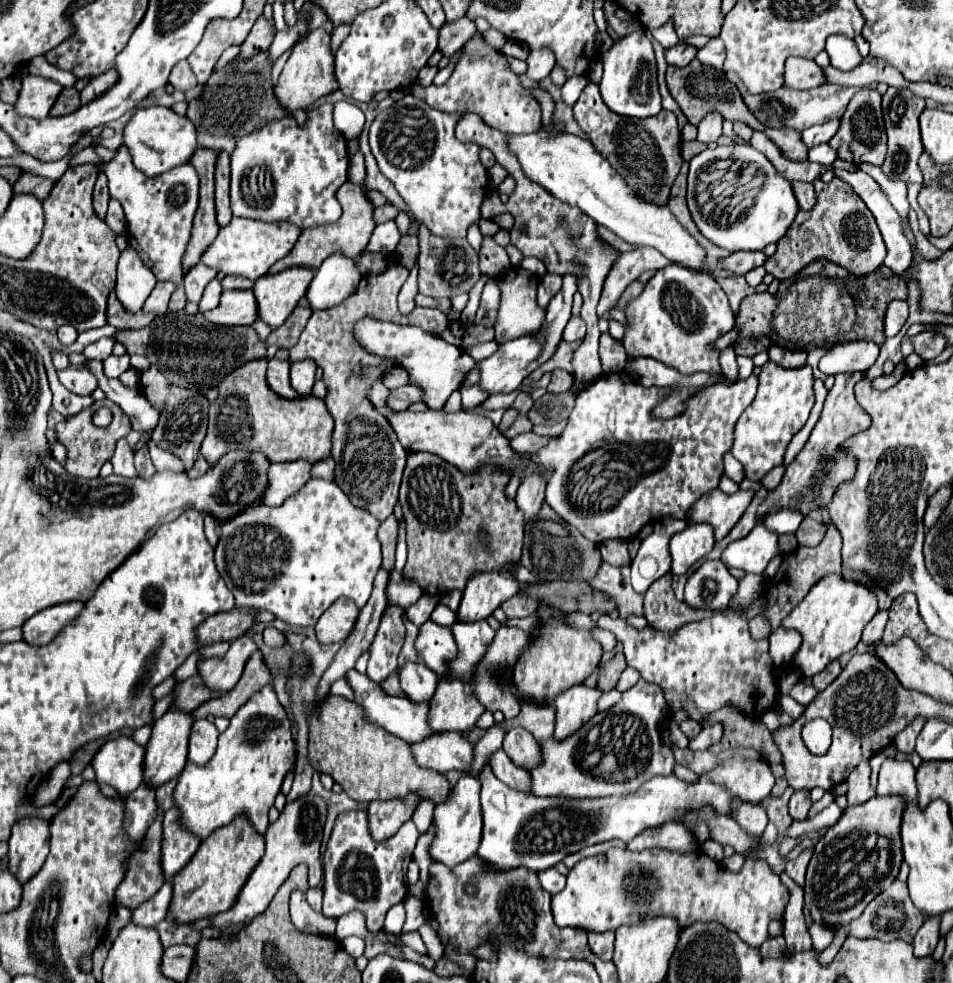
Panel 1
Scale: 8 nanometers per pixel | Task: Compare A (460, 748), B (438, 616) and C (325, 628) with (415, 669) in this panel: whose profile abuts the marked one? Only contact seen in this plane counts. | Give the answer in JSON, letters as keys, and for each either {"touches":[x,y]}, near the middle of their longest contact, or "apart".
{"A":"apart","B":"apart","C":"apart"}

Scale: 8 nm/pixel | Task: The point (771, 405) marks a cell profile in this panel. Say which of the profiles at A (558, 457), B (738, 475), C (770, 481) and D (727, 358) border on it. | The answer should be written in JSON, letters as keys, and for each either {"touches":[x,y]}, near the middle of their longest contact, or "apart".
{"A":{"touches":[742,413]},"B":{"touches":[739,462]},"C":{"touches":[770,470]},"D":"apart"}

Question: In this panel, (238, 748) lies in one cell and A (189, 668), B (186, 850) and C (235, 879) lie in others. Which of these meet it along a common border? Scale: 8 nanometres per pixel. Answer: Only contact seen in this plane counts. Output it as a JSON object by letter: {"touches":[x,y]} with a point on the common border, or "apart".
{"A":"apart","B":{"touches":[184,827]},"C":{"touches":[232,821]}}

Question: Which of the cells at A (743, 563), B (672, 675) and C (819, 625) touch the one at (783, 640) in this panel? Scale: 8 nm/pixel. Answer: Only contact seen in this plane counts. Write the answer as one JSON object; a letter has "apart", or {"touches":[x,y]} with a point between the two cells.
{"A":"apart","B":{"touches":[770,654]},"C":{"touches":[801,640]}}

